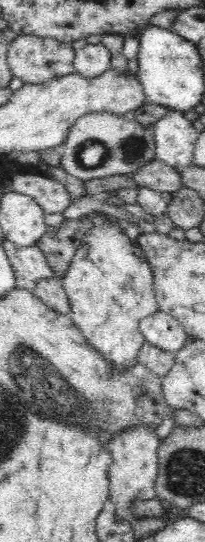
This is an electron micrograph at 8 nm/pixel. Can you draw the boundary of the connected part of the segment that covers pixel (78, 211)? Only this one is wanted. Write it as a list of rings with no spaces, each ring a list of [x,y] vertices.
[[[90,196],[86,198],[80,198],[80,200],[74,200],[66,210],[64,210],[64,218],[84,218],[84,216],[90,216],[92,212],[104,212],[104,214],[110,214],[110,216],[116,216],[118,220],[122,222],[136,222],[142,230],[142,234],[156,234],[156,226],[150,224],[150,222],[144,222],[142,218],[136,218],[132,216],[130,212],[122,210],[122,208],[116,208],[112,204],[104,204],[104,202],[98,202]]]

